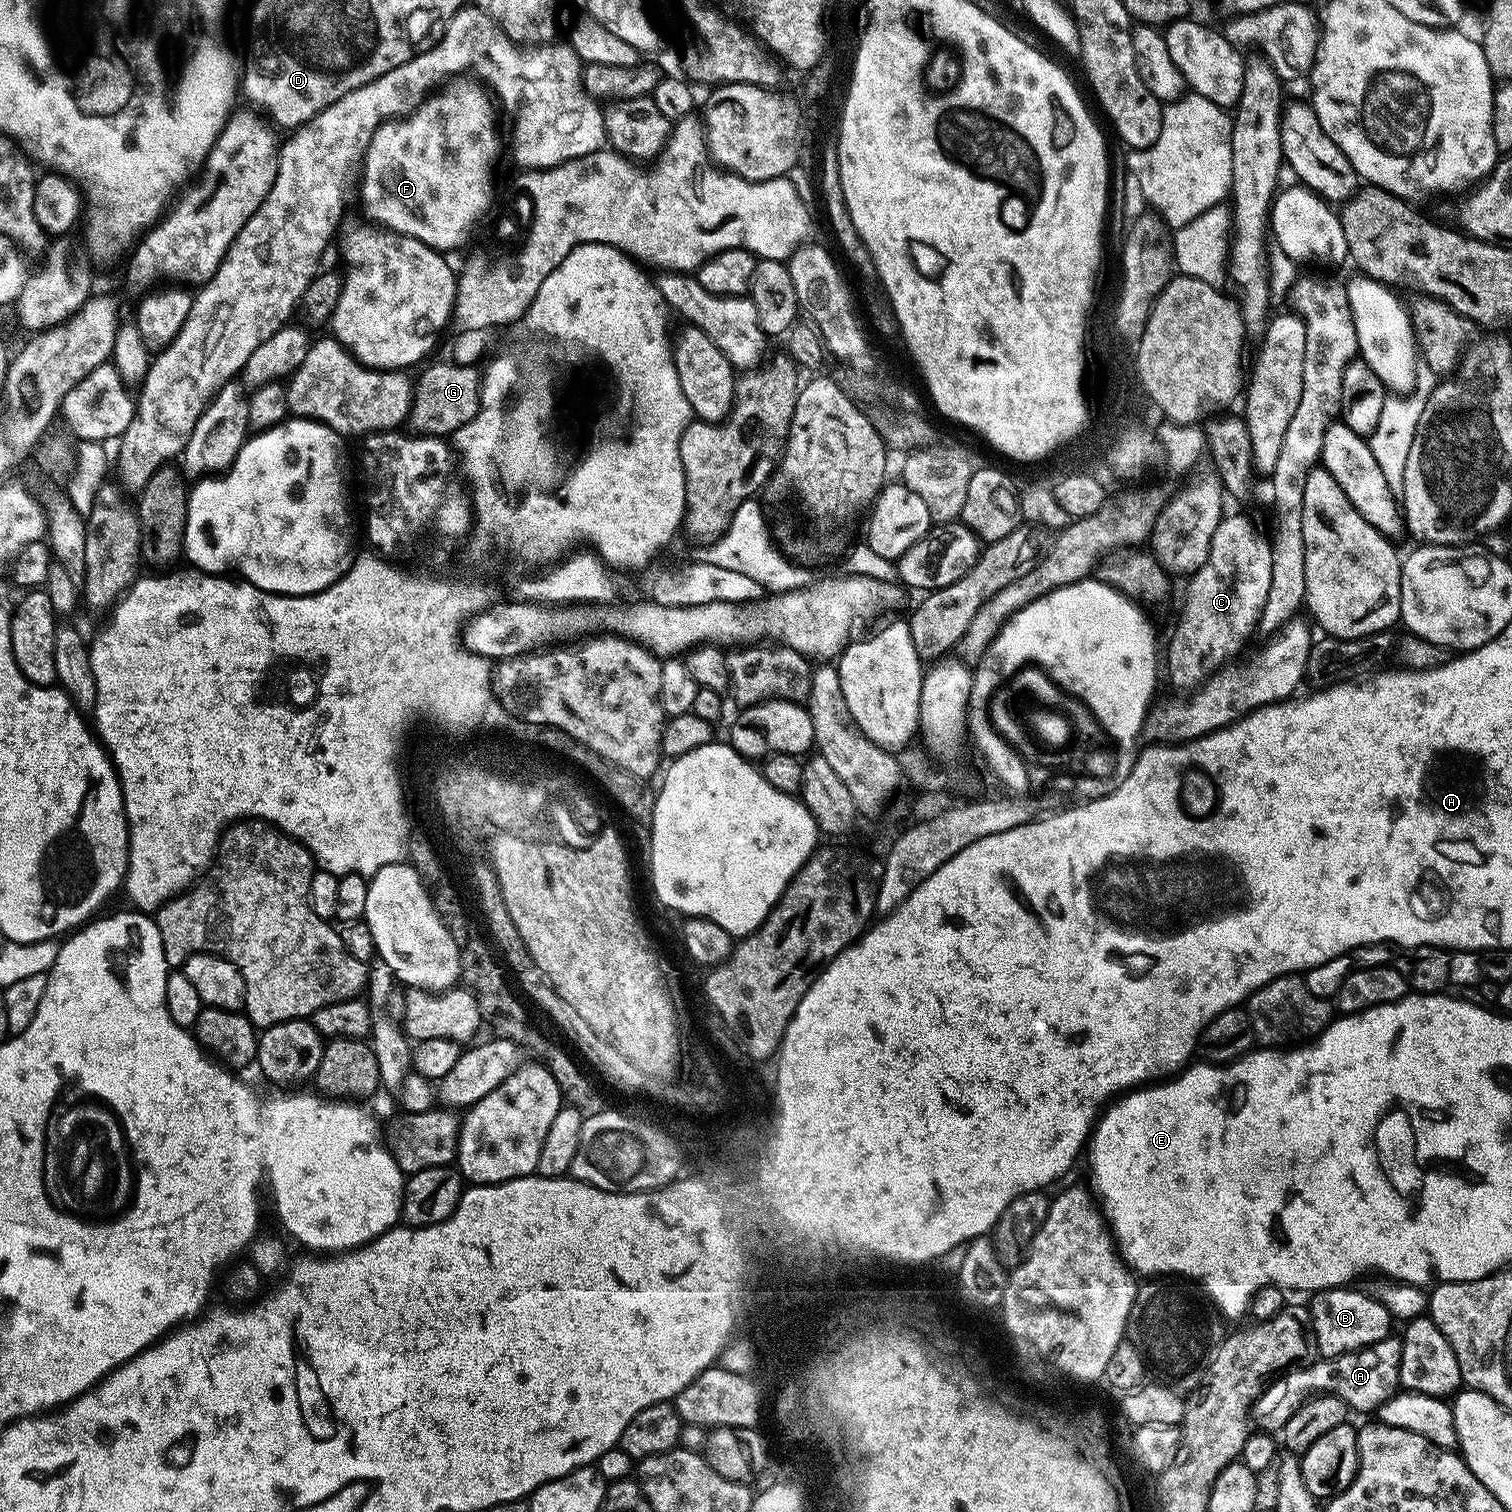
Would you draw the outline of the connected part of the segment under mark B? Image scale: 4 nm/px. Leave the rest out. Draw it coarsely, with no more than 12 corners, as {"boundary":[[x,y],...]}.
{"boundary":[[1352,1286],[1311,1297],[1321,1357],[1393,1335],[1386,1306]]}

